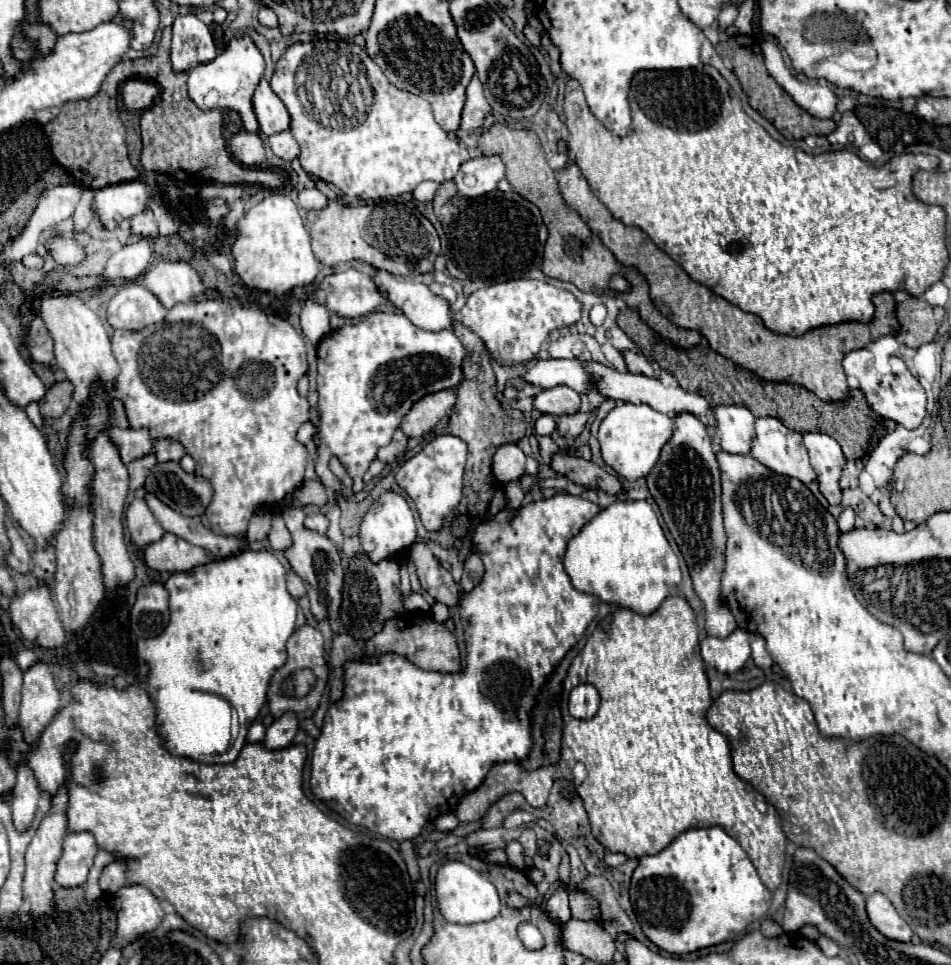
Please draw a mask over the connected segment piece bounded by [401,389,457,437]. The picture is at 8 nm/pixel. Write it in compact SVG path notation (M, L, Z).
M445 389L441 393L431 393L413 405L413 409L401 421L401 429L407 437L421 437L429 433L439 419L443 419L455 405L457 393L455 389Z

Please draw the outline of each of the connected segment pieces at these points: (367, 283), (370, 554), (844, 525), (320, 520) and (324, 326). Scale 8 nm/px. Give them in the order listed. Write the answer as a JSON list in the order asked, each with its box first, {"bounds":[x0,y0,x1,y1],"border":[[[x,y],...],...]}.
[{"bounds":[317,261,387,317],"border":[[[359,261],[345,263],[345,271],[323,279],[317,301],[325,301],[333,313],[343,317],[361,317],[387,303],[387,297],[373,281],[374,268]]]},{"bounds":[359,491,417,563],"border":[[[393,491],[383,493],[363,515],[363,521],[359,527],[359,539],[361,539],[363,555],[373,563],[379,563],[383,559],[405,557],[407,549],[417,541],[417,527],[407,501]]]},{"bounds":[837,507,855,533],"border":[[[845,507],[845,509],[841,511],[839,519],[837,519],[837,525],[839,525],[839,529],[841,529],[843,533],[845,533],[845,531],[851,531],[853,525],[855,525],[855,513],[853,513],[853,509]]]},{"bounds":[305,513,329,533],"border":[[[311,513],[311,515],[307,515],[307,519],[305,519],[305,527],[315,529],[315,531],[319,531],[319,533],[325,533],[327,527],[329,527],[329,519],[327,519],[327,515],[323,515],[323,513]]]},{"bounds":[301,299,331,343],"border":[[[313,299],[305,301],[301,311],[301,329],[311,343],[319,343],[331,331],[329,317],[331,317],[331,311],[325,305]]]}]

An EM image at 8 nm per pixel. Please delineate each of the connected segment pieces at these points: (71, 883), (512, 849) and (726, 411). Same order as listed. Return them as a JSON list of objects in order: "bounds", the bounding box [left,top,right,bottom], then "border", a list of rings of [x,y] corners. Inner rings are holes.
[{"bounds":[55,831,97,887],"border":[[[89,831],[67,833],[63,843],[63,855],[57,863],[55,881],[61,887],[77,887],[87,881],[87,873],[93,867],[97,853],[95,837]]]},{"bounds":[505,841,525,871],"border":[[[511,841],[507,843],[505,847],[505,853],[507,853],[507,859],[509,859],[509,865],[523,871],[525,869],[525,851],[523,851],[523,845],[519,841]]]},{"bounds":[715,405,755,455],"border":[[[717,405],[715,409],[715,437],[723,451],[749,455],[755,439],[755,415],[741,405]]]}]

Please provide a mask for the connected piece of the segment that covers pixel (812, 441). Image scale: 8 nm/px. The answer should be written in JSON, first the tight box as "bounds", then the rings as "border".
{"bounds":[803,433,845,505],"border":[[[805,433],[803,443],[809,451],[811,465],[817,473],[817,483],[821,493],[831,505],[841,503],[842,490],[839,481],[845,457],[839,443],[825,433]]]}

